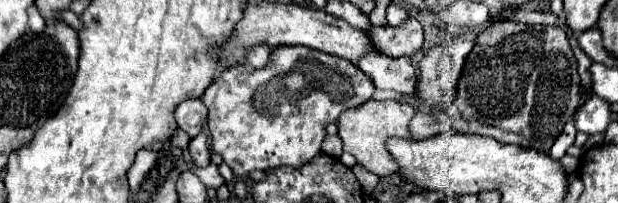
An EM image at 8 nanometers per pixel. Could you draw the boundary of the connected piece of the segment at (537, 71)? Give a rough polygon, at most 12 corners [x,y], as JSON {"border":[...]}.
{"border":[[494,21],[454,129],[550,151],[580,105],[560,27]]}

